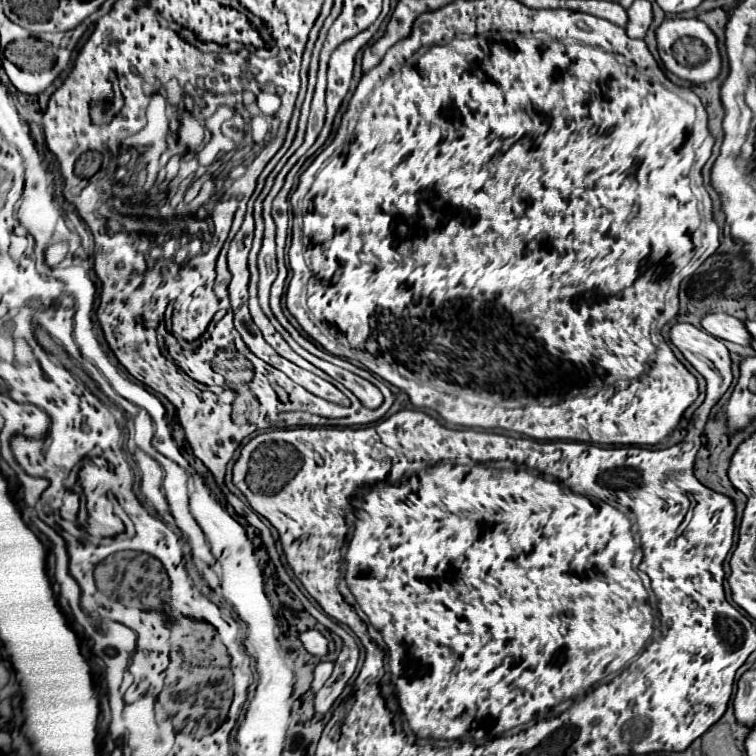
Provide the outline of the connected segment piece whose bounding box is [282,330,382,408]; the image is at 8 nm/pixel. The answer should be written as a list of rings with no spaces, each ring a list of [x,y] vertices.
[[[284,330],[282,332],[282,338],[294,348],[294,352],[296,354],[300,354],[304,360],[308,360],[310,364],[314,364],[316,368],[320,368],[322,372],[326,372],[330,378],[334,378],[334,380],[338,380],[340,384],[344,384],[366,408],[378,408],[380,404],[382,404],[382,392],[372,384],[372,382],[368,382],[368,380],[364,380],[364,378],[360,378],[360,376],[356,376],[356,374],[352,374],[352,372],[348,372],[348,370],[344,370],[344,368],[340,368],[340,366],[334,366],[334,364],[330,364],[330,362],[324,362],[324,360],[320,360],[320,358],[316,358],[316,356],[312,356],[310,352],[306,352],[302,346],[298,346],[292,338],[290,338],[290,334]]]

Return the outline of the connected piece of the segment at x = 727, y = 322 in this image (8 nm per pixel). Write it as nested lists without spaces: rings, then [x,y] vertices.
[[[708,314],[706,318],[702,318],[700,326],[702,326],[704,332],[708,332],[708,334],[720,338],[720,340],[742,344],[742,346],[750,344],[750,338],[748,338],[748,332],[744,328],[744,322],[734,318],[734,316],[728,316],[728,314]]]

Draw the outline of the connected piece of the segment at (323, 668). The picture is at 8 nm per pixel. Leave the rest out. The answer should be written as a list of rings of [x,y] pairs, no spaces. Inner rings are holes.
[[[320,662],[320,664],[316,664],[316,668],[314,668],[314,680],[312,680],[312,692],[318,692],[324,686],[324,682],[332,674],[332,668],[334,668],[332,662]]]

